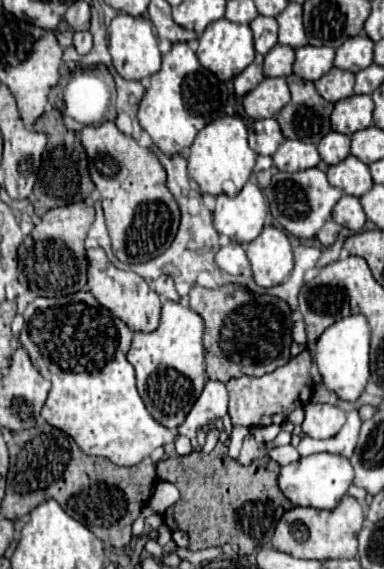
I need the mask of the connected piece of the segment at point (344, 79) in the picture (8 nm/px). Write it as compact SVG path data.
M333 67L319 81L315 81L315 87L323 99L327 99L329 103L337 103L339 99L353 95L353 83L355 83L355 75L351 71Z

